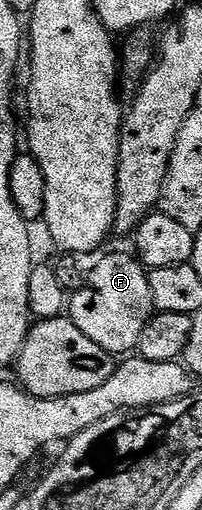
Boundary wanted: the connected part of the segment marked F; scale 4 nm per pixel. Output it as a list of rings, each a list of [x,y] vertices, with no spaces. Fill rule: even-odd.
[[[133,253],[103,256],[67,303],[68,318],[73,320],[79,333],[91,337],[99,349],[107,349],[114,357],[125,357],[137,351],[143,329],[154,311],[149,271]]]

